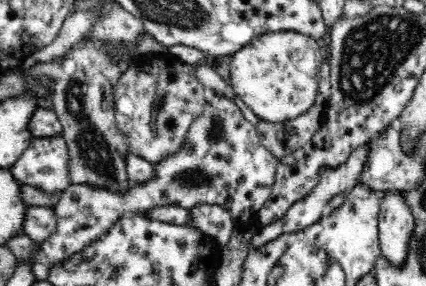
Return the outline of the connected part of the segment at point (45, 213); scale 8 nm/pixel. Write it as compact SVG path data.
M30 206L23 224L24 234L39 245L48 241L58 229L55 209L45 206Z

